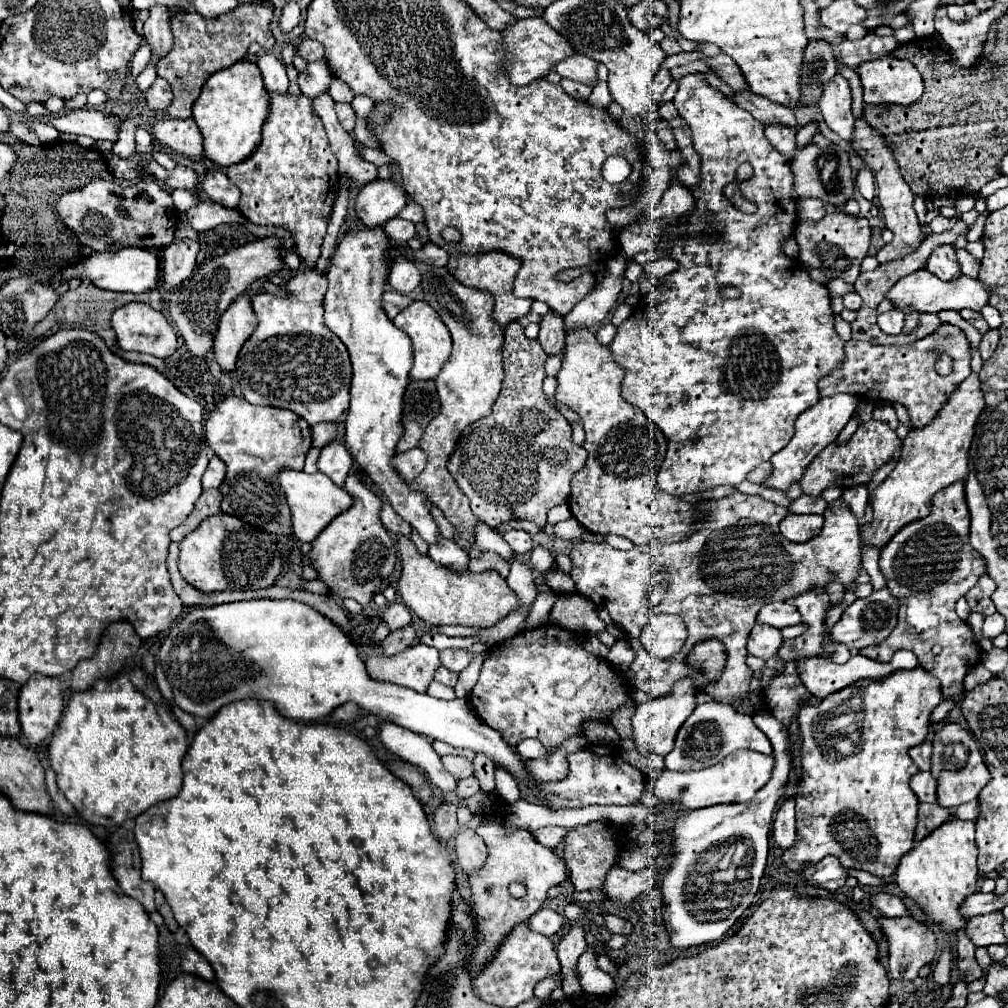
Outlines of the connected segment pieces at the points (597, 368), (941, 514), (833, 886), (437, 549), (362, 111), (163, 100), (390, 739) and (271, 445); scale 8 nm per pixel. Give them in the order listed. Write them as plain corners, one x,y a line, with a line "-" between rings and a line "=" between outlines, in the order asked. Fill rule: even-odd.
592,329
568,331
562,367
556,375
556,399
580,415
586,433
584,449
588,451
586,465
572,479
568,507
588,531
616,533
636,545
672,543
692,531
690,523
698,513
690,503
660,491
658,483
654,483
668,441
638,407
620,395
624,375
626,371
614,361
610,347
602,345
=
964,481
952,483
950,487
946,487
946,491
938,491
938,495
934,495
932,503
930,503
930,515
926,519
918,519
912,521
908,525
902,527
902,531
898,531
884,547
882,547
882,555
880,555
880,571
886,577
886,585
892,591
892,595
896,595
898,599
908,599
908,597
916,597
918,601
900,601
902,605
902,615
898,619
896,629
890,633
888,639
884,639
878,647
872,647
870,651
860,651
860,655
866,655
874,661
890,661
894,651
898,649
910,649
918,655
920,665
926,667
930,673
934,673
940,683
942,683
942,695
944,699
954,697
956,701
960,701
962,697
962,683
966,673
978,663
980,659
980,649
972,639
972,629
958,619
954,605
960,597
964,597
978,581
978,577
984,573
984,559
982,555
978,555
978,551
974,551
968,543
968,531
970,531
970,513
968,513
968,505
966,505
966,495
964,495
-
928,603
928,619
916,619
912,617
912,609
920,607
920,611
924,611
924,605
-
940,645
942,651
938,655
932,655
932,647
=
830,855
824,857
820,863
806,867
806,871
802,875
806,877
806,881
810,885
820,885
828,891
838,891
848,877
844,867
840,865
840,861
836,857
830,857
=
440,539
436,545
430,545
430,559
456,573
468,571
470,561
468,551
462,549
454,539
=
356,95
356,97
354,97
354,101
352,101
352,107
356,109
356,115
358,115
358,117
368,119
370,109
374,107
374,99
372,99
372,97
368,97
368,95
=
160,77
146,91
146,101
148,101
148,107
152,111
164,111
170,105
170,99
172,99
170,85
168,85
168,81
164,81
=
380,723
378,735
388,751
420,767
430,779
430,783
438,789
452,791
456,787
456,779
448,771
444,771
440,755
432,749
432,743
426,737
406,731
394,723
=
224,395
216,409
210,413
206,421
206,441
214,449
214,453
226,463
226,479
220,487
224,499
222,499
222,511
230,515
238,515
252,527
264,529
268,533
276,533
282,539
290,535
290,509
284,497
284,491
278,487
276,471
290,467
290,469
302,469
304,457
312,447
312,435
310,425
294,411
288,409
276,409
276,407
264,407
264,405
250,405
244,397
236,395

